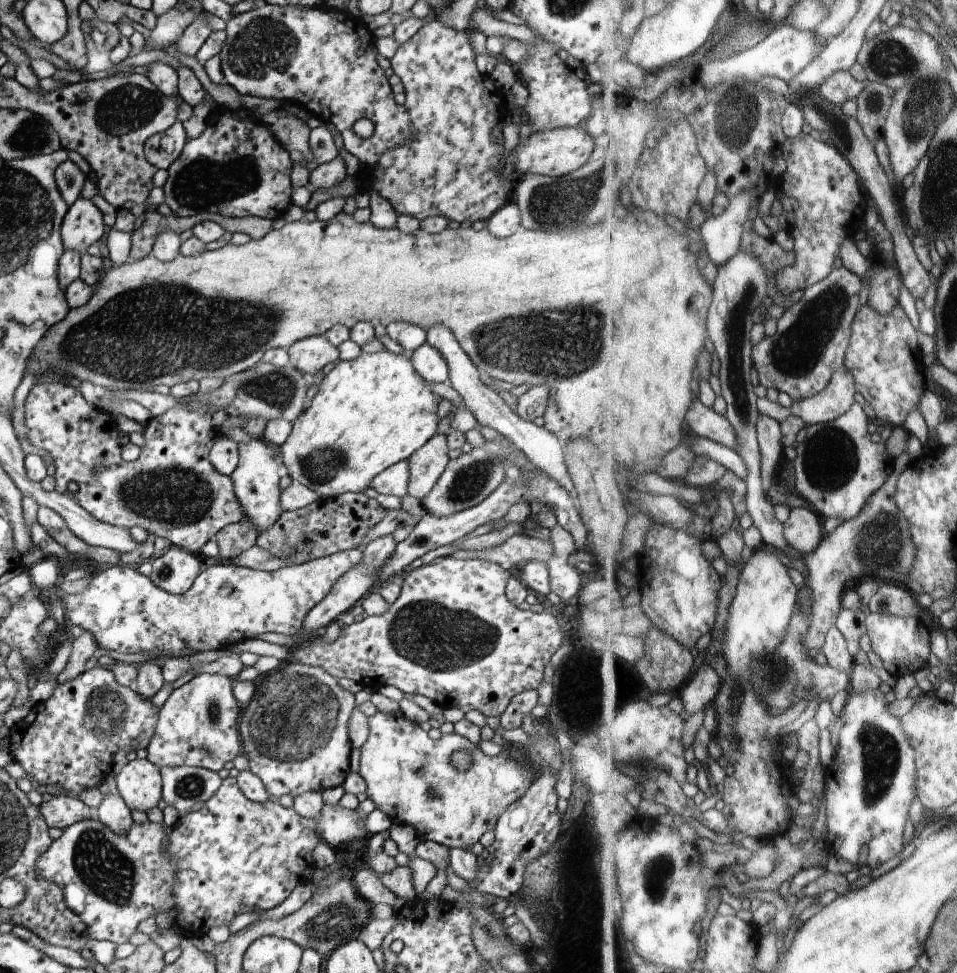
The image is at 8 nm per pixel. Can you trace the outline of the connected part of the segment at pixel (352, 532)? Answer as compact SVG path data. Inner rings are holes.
M345 493L337 498L314 500L297 510L284 510L270 528L259 532L256 544L282 558L286 565L302 565L312 560L333 556L338 552L358 549L371 528L387 516L387 511L375 499L363 493Z

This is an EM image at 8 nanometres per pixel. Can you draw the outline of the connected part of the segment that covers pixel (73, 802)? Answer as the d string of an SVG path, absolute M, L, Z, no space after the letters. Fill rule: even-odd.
M63 794L54 796L39 806L48 828L64 829L80 820L95 818L96 809L89 808L78 797Z

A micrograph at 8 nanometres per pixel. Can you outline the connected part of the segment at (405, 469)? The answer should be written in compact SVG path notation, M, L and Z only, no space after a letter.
M407 459L374 476L368 488L374 489L380 495L394 495L403 498L408 495L409 479L410 464Z

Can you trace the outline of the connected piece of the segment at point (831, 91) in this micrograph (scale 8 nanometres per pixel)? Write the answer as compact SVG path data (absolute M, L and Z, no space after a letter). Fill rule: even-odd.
M842 70L824 84L821 93L826 96L826 100L843 106L848 100L860 98L868 85L868 81L860 82L852 72Z

